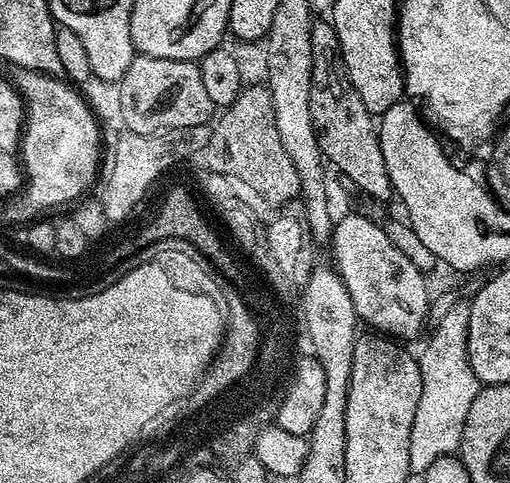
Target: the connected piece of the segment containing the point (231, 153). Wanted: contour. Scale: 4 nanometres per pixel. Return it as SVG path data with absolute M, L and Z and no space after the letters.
M248 86L240 97L219 113L220 121L211 125L212 134L207 137L209 160L221 174L237 177L258 193L264 206L283 209L300 195L298 171L290 162L274 122L274 106L267 87Z

